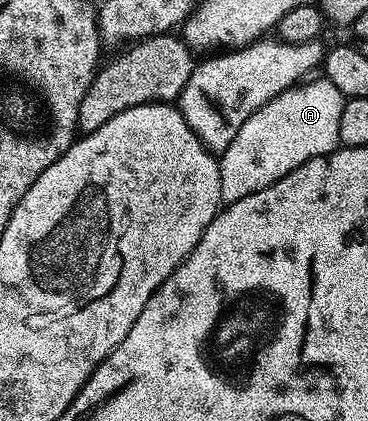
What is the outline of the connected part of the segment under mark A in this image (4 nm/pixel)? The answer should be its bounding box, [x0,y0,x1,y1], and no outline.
[219,76,347,204]

